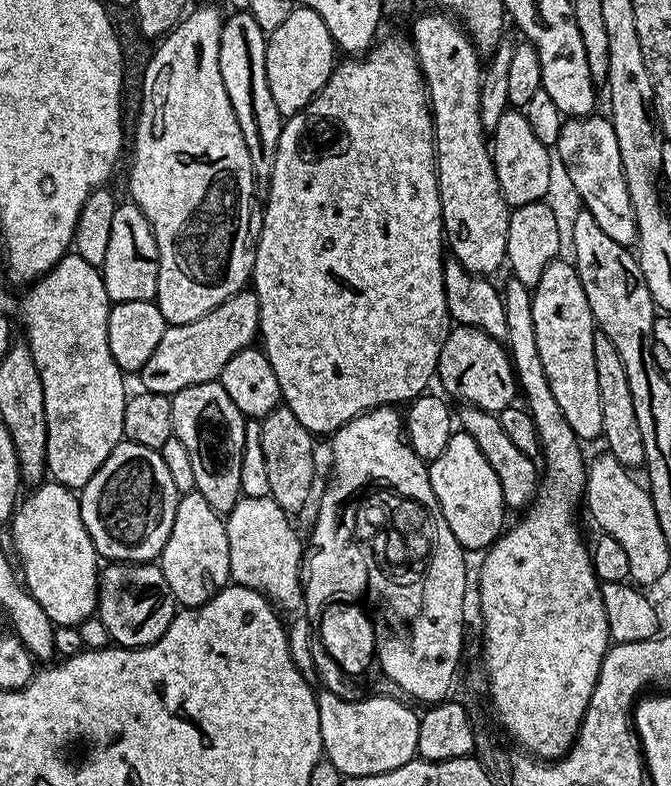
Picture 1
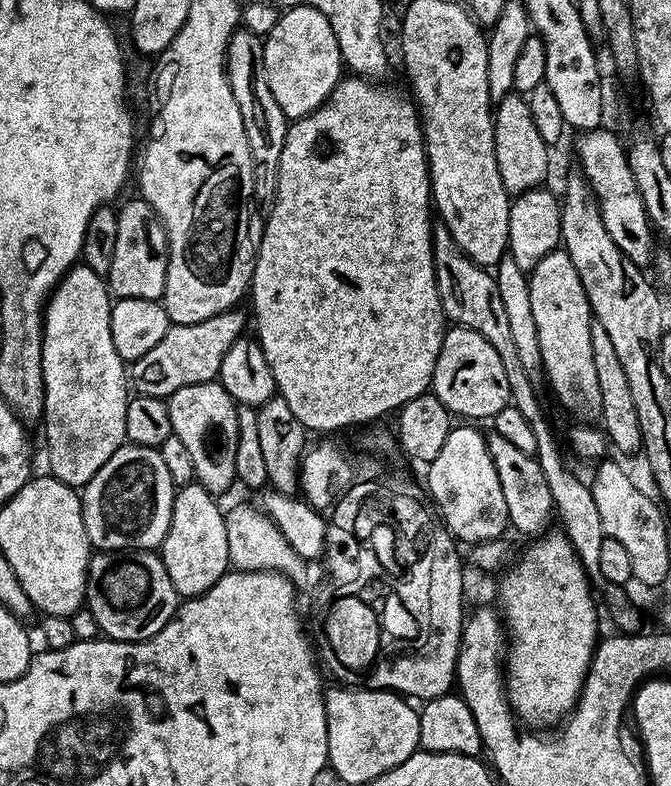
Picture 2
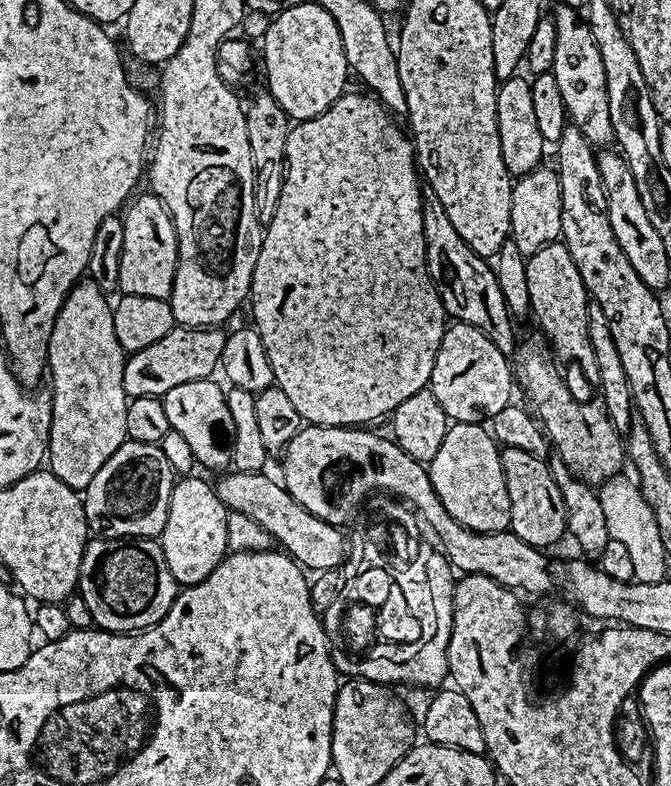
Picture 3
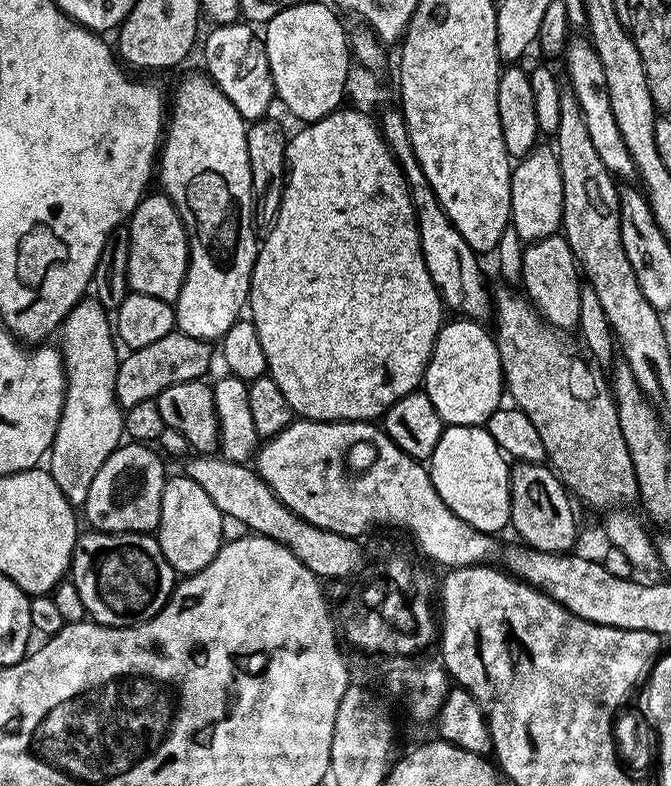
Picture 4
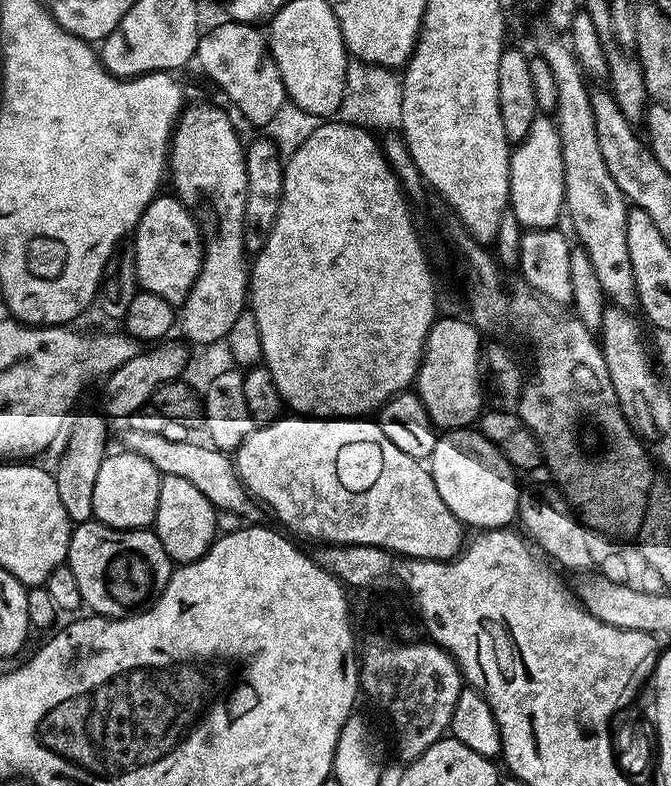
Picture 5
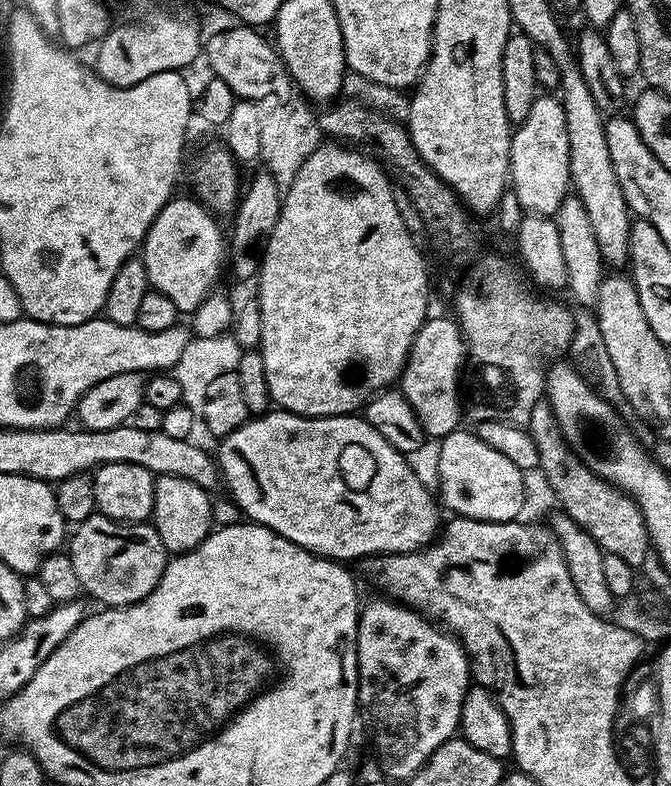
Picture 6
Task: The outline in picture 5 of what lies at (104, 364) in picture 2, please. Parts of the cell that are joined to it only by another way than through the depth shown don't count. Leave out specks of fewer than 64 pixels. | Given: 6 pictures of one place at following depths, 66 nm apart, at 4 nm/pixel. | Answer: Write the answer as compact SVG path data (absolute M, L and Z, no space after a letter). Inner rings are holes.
M96 410L78 416L71 421L70 431L67 433L68 445L65 446L56 468L54 467L54 475L58 482L58 498L62 498L62 506L66 506L66 514L72 519L73 525L84 524L87 520L93 519L94 481L98 478L98 470L106 455L104 447L108 444L109 424L109 421Z

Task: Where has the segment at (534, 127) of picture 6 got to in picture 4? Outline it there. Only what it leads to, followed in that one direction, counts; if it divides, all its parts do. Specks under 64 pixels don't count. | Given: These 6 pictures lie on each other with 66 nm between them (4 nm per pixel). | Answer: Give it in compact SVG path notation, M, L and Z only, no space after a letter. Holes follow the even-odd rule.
M535 147L513 167L510 206L512 207L510 227L516 231L520 240L525 242L541 240L547 236L557 235L561 231L564 218L562 170L551 147Z

